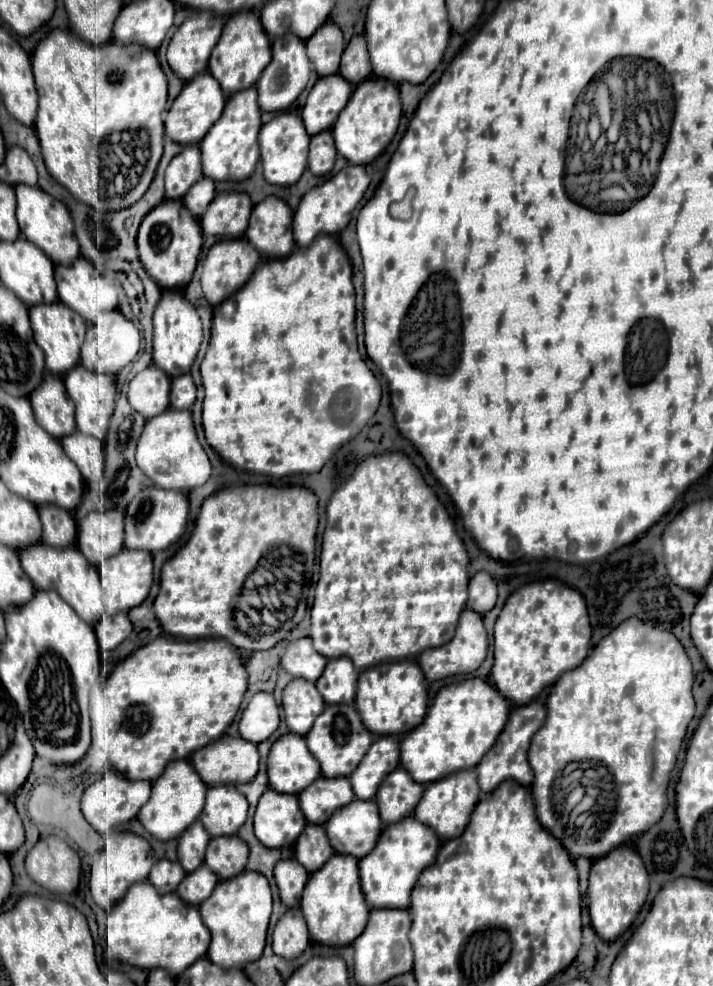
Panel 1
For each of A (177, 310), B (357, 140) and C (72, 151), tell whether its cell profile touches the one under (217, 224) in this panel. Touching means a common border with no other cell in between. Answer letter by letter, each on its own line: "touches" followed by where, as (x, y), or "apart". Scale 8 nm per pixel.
A: apart
B: apart
C: apart

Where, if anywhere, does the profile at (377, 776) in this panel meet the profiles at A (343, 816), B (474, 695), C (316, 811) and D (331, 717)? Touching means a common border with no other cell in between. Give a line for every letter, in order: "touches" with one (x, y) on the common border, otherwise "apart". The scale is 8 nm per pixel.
A: touches (364, 799)
B: touches (399, 751)
C: touches (351, 787)
D: touches (363, 757)

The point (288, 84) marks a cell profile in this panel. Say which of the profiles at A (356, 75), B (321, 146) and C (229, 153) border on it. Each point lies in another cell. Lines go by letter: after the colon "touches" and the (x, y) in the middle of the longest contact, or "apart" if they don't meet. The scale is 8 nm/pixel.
A: apart
B: apart
C: touches (257, 99)

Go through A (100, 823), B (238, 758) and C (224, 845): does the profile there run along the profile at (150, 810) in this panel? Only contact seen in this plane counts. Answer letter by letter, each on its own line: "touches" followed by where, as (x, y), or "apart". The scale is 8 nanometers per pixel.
A: touches (147, 800)
B: touches (197, 773)
C: apart

